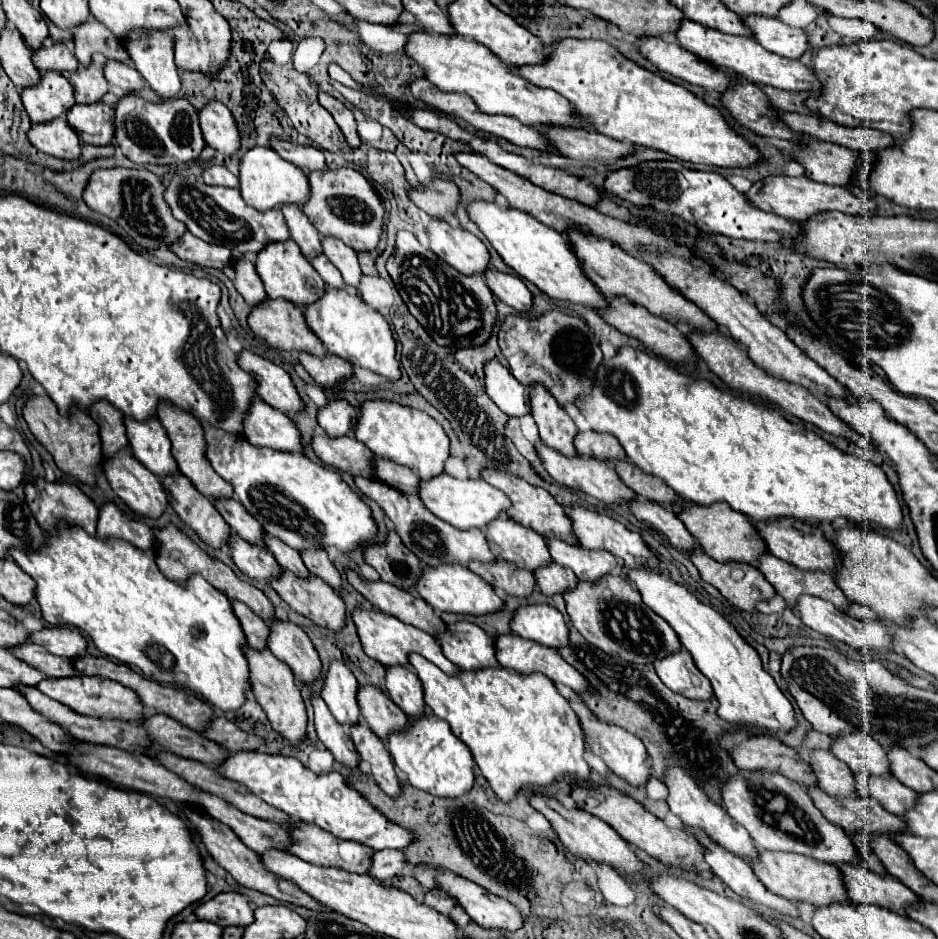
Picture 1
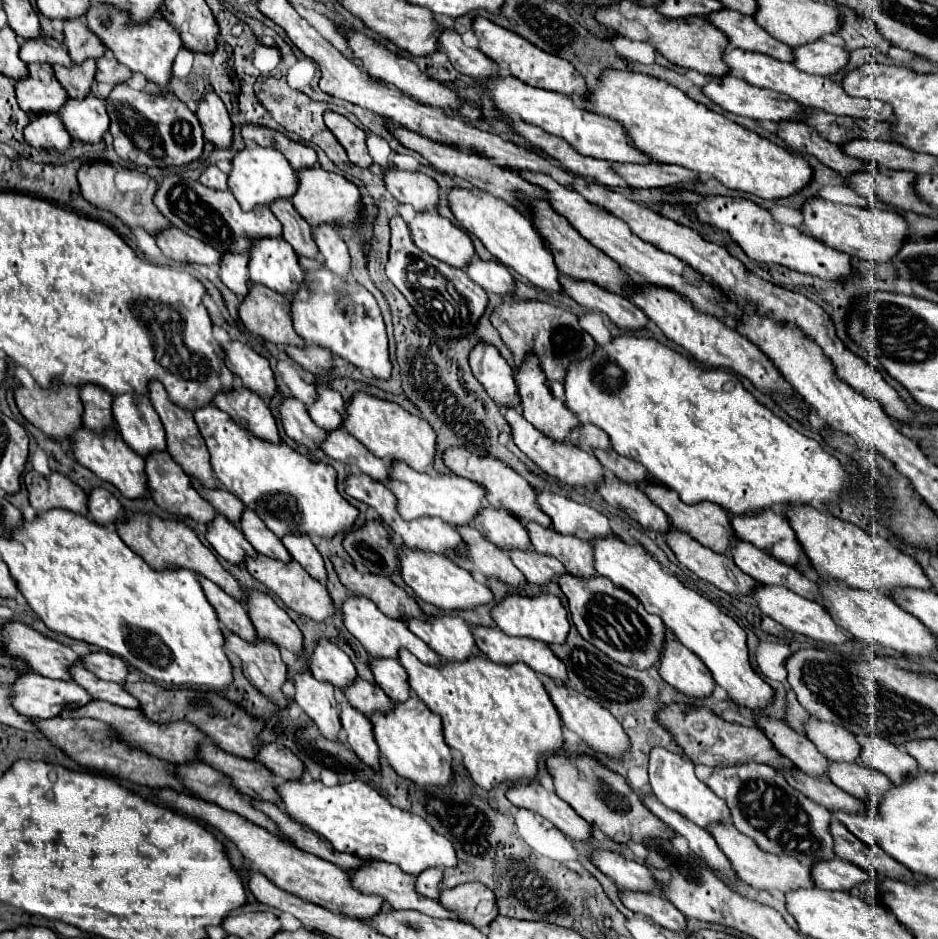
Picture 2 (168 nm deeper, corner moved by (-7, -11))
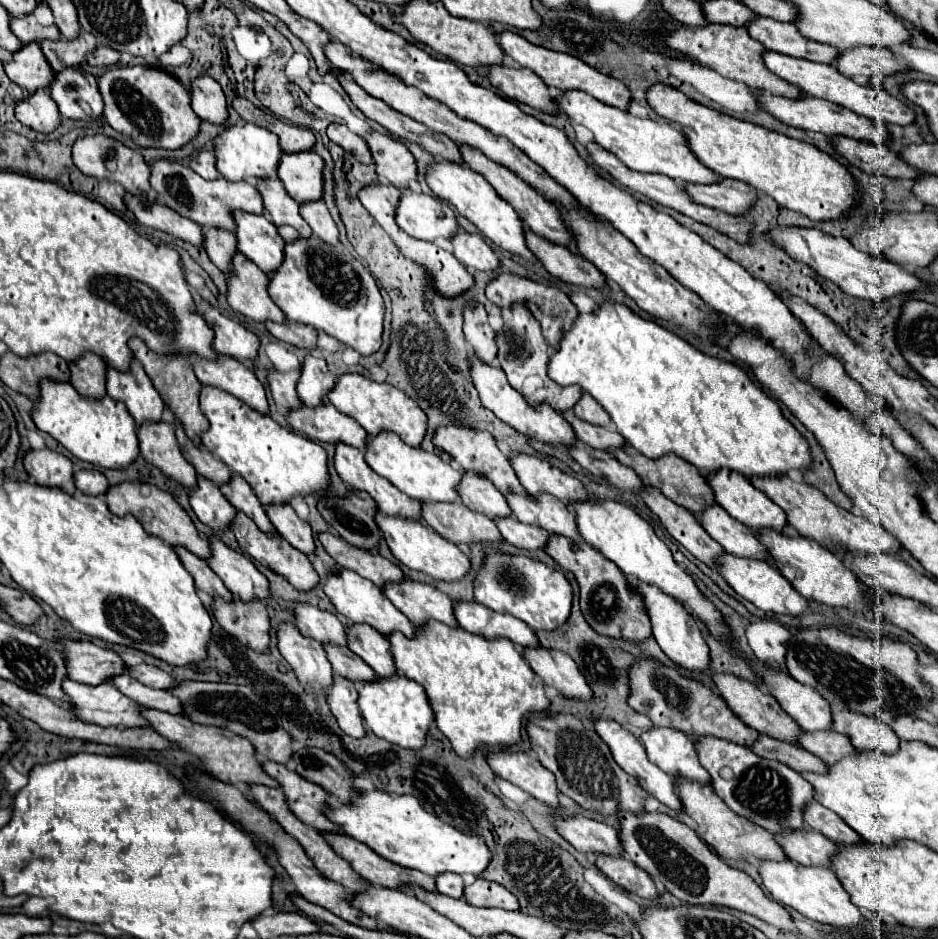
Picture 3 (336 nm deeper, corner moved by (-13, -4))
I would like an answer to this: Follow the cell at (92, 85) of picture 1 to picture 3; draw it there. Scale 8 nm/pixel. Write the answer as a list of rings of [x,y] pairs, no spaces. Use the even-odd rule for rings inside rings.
[[[81,32],[81,36],[73,42],[65,42],[65,38],[61,38],[59,42],[41,42],[41,48],[43,48],[47,62],[57,72],[57,60],[65,68],[81,66],[85,62],[87,54],[97,48],[97,40],[89,32]]]

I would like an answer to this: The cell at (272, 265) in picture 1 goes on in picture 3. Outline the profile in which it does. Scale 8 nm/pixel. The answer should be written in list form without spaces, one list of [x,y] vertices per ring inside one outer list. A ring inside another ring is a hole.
[[[235,212],[237,222],[237,240],[239,240],[239,252],[245,254],[253,264],[257,264],[265,274],[271,274],[279,270],[285,258],[285,240],[279,236],[277,226],[267,220],[265,216],[255,216],[247,212]]]

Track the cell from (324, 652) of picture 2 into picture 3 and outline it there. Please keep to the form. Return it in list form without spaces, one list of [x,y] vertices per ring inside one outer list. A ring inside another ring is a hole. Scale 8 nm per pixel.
[[[299,604],[295,608],[295,614],[297,614],[297,628],[301,630],[303,636],[313,638],[321,644],[347,646],[345,628],[337,620],[337,616],[309,604]]]

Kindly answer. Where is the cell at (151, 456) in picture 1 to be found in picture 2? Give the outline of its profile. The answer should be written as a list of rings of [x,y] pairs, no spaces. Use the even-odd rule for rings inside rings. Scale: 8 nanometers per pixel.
[[[119,395],[113,399],[115,427],[125,443],[147,457],[151,451],[165,451],[165,429],[149,397]]]

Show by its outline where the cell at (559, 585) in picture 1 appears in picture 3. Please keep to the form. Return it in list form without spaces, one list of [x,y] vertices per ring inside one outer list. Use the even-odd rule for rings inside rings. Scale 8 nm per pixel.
[[[503,518],[503,520],[495,520],[495,524],[499,526],[503,538],[513,544],[515,548],[523,548],[523,550],[539,550],[545,548],[549,542],[549,532],[547,530],[539,530],[537,526],[525,526],[521,522],[517,522],[517,518]]]

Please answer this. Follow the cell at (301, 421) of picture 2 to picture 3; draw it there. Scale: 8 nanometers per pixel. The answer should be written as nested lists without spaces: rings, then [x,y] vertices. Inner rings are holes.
[[[271,372],[269,376],[269,386],[271,386],[271,396],[279,408],[279,412],[289,414],[291,410],[297,410],[303,406],[297,394],[297,372],[283,374],[283,372]]]

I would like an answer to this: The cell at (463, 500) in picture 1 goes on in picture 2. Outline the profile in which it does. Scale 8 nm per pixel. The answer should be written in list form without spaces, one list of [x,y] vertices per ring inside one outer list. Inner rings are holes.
[[[403,461],[391,463],[387,487],[397,497],[397,509],[403,519],[429,515],[429,517],[443,519],[449,525],[467,525],[485,505],[485,491],[477,483],[463,479],[459,475],[453,475],[453,473],[447,473],[447,475],[419,473],[403,465]]]

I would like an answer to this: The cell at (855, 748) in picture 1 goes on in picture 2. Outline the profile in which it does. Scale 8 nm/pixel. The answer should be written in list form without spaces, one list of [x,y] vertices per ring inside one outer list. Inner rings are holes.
[[[809,717],[803,725],[805,735],[809,741],[827,757],[833,761],[851,761],[851,763],[863,763],[861,759],[861,747],[847,729],[835,723],[825,723],[815,717]]]

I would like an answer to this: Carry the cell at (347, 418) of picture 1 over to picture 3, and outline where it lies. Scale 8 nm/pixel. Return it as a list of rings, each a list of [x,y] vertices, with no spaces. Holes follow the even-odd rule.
[[[309,354],[305,358],[301,378],[297,384],[299,398],[303,400],[305,406],[317,408],[323,404],[323,398],[327,398],[329,390],[335,386],[335,376],[327,368],[325,358]]]

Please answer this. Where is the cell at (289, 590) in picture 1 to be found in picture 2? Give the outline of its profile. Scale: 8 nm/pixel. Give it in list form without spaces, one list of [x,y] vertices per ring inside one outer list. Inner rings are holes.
[[[257,553],[255,557],[247,557],[245,567],[247,567],[247,571],[249,571],[255,579],[259,579],[269,591],[277,593],[289,609],[293,609],[293,611],[297,611],[297,613],[301,613],[301,615],[307,615],[307,617],[311,617],[313,621],[319,621],[319,623],[321,623],[325,617],[329,617],[329,615],[335,613],[335,607],[333,607],[333,601],[331,601],[327,589],[325,589],[317,579],[309,577],[309,573],[307,573],[297,561],[283,563],[283,561],[275,561],[275,559],[269,559],[269,557]]]

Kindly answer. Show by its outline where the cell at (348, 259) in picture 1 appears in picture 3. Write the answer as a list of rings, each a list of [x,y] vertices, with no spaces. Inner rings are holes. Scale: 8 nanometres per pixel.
[[[309,202],[305,206],[301,206],[301,216],[305,218],[305,222],[311,226],[313,234],[319,236],[323,242],[337,246],[339,244],[339,230],[325,206],[325,202]]]

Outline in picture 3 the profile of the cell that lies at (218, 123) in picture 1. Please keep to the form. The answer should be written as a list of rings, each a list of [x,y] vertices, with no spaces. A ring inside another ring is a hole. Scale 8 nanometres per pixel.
[[[197,76],[191,82],[191,90],[191,108],[199,114],[201,120],[211,124],[225,124],[229,120],[227,100],[219,82],[209,76]]]

